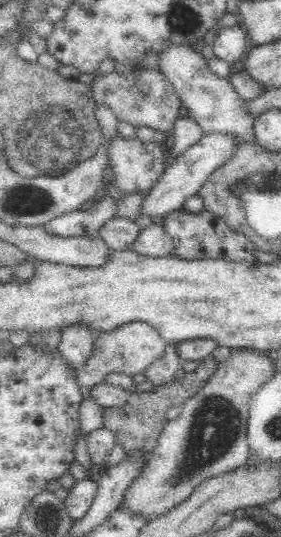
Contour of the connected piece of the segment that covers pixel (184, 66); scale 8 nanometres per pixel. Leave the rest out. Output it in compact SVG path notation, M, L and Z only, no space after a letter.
M168 44L162 46L158 54L161 57L159 71L173 85L181 104L188 108L189 116L198 123L204 135L226 135L243 143L256 143L255 117L229 80L212 73L200 53L192 46Z

